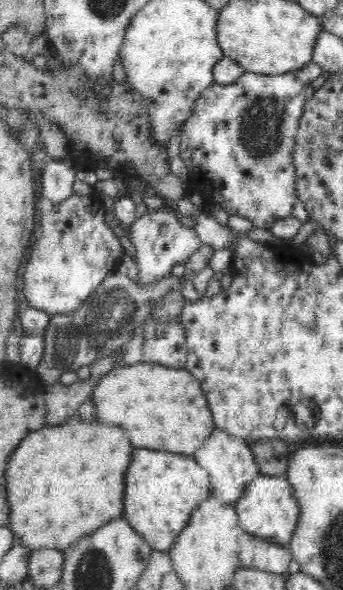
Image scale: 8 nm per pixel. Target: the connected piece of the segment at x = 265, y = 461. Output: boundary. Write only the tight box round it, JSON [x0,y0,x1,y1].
[249,439,290,477]

